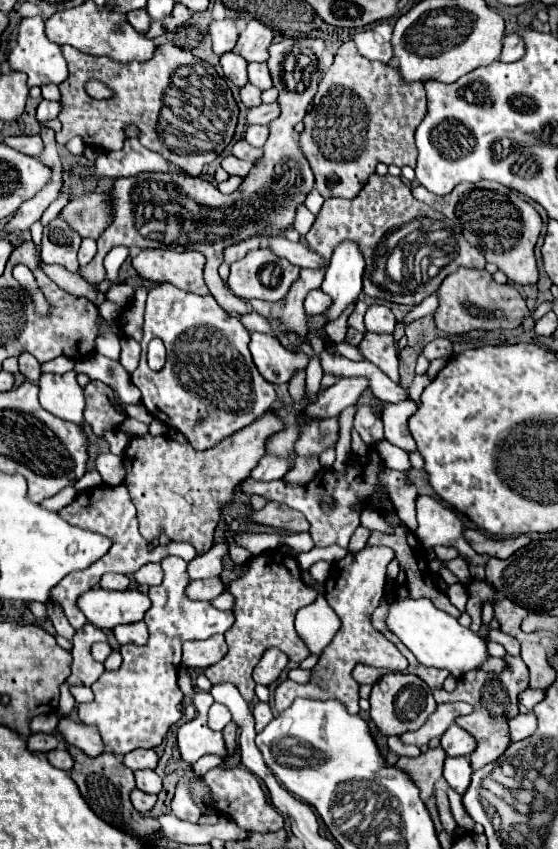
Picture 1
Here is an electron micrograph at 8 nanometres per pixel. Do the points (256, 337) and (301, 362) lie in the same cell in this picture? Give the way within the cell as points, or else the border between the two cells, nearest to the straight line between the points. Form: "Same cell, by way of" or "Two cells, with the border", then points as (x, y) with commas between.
Same cell, by way of (277, 358)

